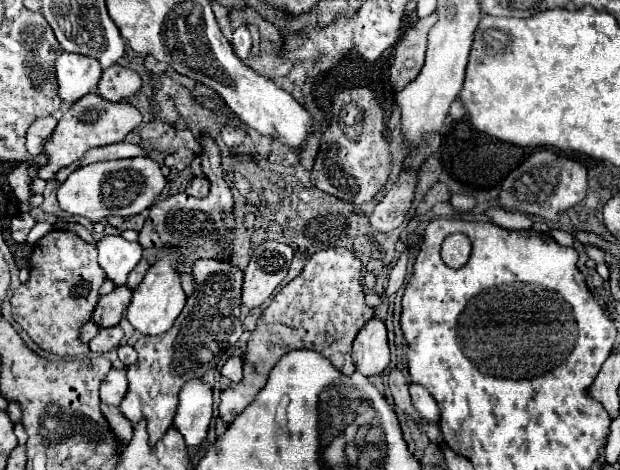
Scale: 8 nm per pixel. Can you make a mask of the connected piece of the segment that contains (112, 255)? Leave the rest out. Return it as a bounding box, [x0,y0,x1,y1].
[98,236,142,286]

